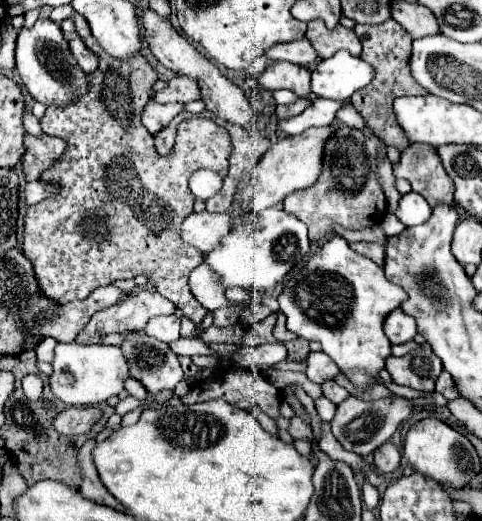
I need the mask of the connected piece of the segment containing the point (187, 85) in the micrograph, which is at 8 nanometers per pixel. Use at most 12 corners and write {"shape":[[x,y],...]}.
{"shape":[[176,75],[154,95],[158,103],[188,103],[200,99],[190,77]]}

